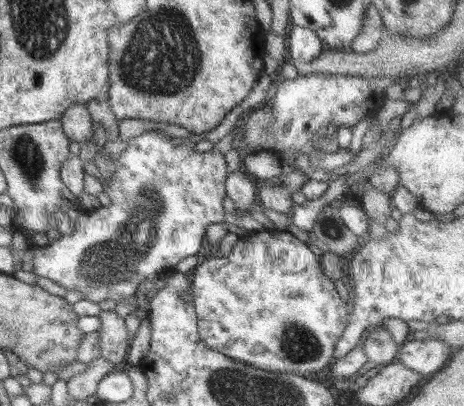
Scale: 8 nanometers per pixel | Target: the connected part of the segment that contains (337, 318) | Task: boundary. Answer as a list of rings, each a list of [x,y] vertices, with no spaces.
[[[275,229],[249,232],[236,241],[229,256],[208,258],[202,264],[195,266],[193,274],[194,278],[192,278],[189,291],[193,294],[192,303],[196,314],[198,314],[199,335],[212,350],[217,350],[235,361],[243,362],[257,369],[298,374],[303,377],[308,377],[312,372],[318,372],[318,370],[322,370],[322,368],[326,368],[330,364],[335,344],[340,340],[343,330],[350,320],[350,304],[340,297],[334,286],[334,281],[322,271],[320,257],[312,253],[308,244],[296,238],[292,233]]]

